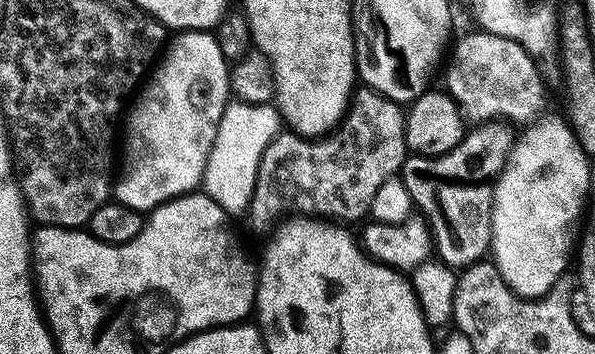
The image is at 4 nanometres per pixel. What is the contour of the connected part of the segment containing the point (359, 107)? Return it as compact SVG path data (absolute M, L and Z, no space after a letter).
M370 89L356 90L351 106L347 112L346 119L335 128L329 135L322 136L317 139L306 139L303 135L294 133L281 133L271 142L269 149L265 151L265 157L261 163L259 177L257 179L257 189L253 193L253 201L251 202L251 210L249 212L249 220L251 219L251 227L257 234L267 237L272 234L273 228L284 222L288 217L314 217L317 219L326 219L334 221L340 225L352 225L351 223L362 224L364 220L371 214L371 206L373 200L377 197L377 192L381 190L381 185L385 185L385 181L396 178L402 172L403 167L407 163L409 152L407 150L407 116L404 108L400 104L393 102L389 97L385 97L381 93Z

